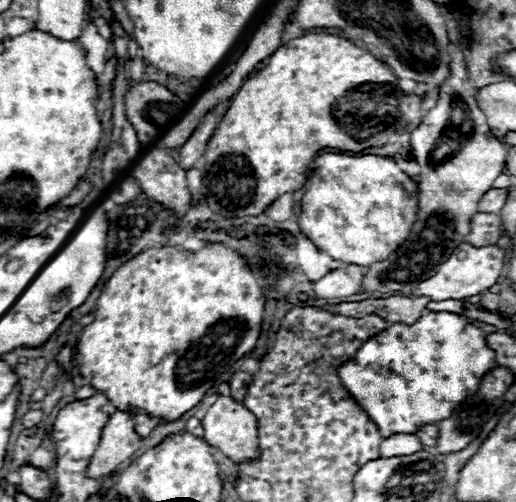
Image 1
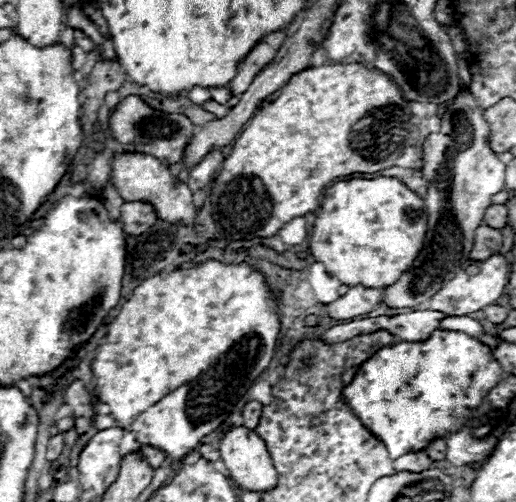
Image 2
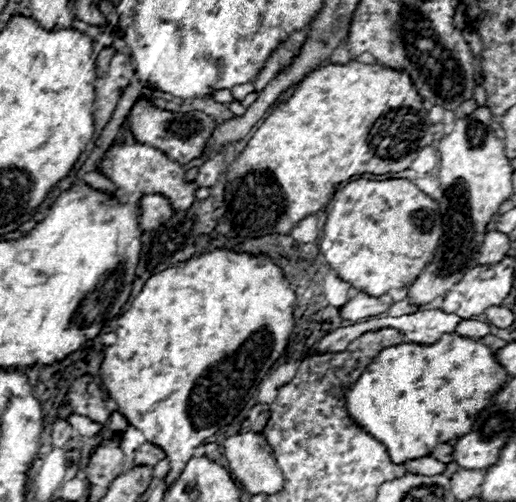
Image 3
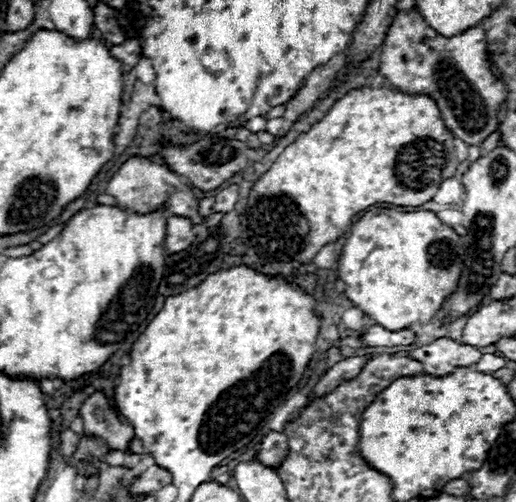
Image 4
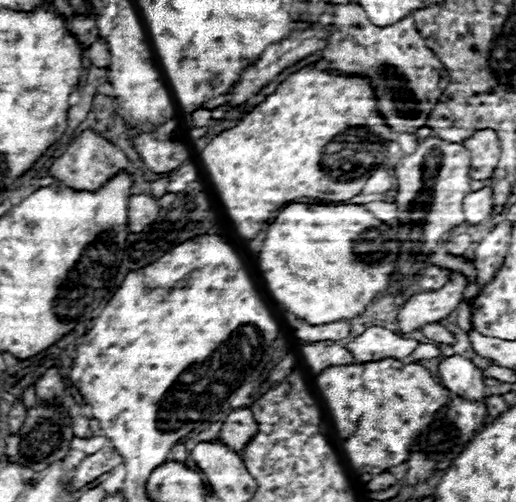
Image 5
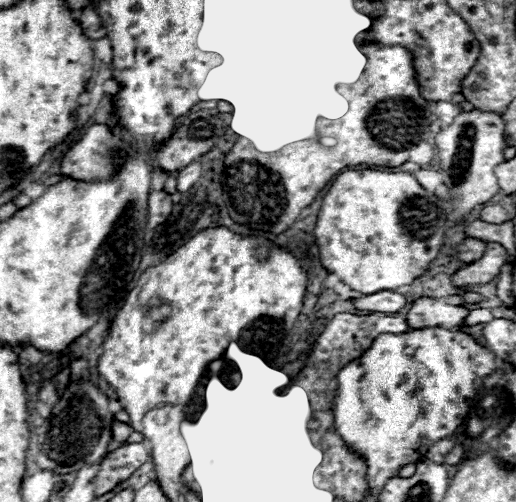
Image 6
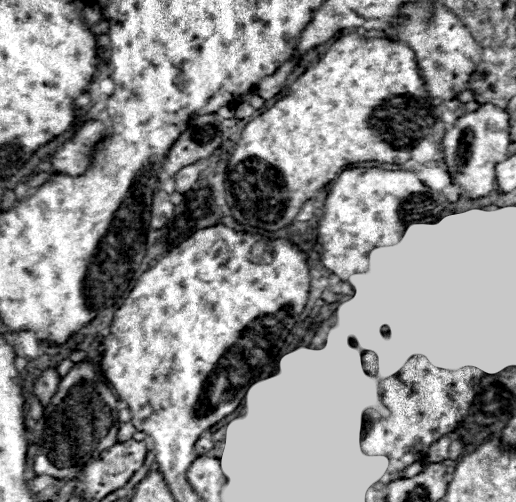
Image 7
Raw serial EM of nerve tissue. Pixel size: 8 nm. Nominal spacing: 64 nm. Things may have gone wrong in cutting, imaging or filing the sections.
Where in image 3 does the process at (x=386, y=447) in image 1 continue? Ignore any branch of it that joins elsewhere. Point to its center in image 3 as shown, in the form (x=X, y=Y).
(x=425, y=466)

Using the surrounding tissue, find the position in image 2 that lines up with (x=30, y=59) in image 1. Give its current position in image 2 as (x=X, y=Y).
(x=11, y=73)

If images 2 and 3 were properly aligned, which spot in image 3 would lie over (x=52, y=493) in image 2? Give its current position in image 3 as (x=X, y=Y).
(x=56, y=488)

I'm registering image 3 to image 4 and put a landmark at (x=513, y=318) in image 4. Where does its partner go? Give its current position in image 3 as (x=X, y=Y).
(x=497, y=282)

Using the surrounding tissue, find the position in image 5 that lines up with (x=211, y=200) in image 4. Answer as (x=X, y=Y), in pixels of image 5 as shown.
(x=170, y=179)

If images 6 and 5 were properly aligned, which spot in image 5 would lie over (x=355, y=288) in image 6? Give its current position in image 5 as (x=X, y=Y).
(x=304, y=317)

